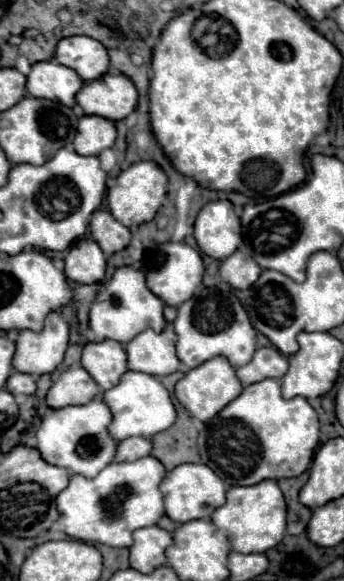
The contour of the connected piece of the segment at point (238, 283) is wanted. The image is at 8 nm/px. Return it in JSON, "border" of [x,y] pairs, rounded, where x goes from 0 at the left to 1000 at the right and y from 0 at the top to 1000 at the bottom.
{"border":[[[683,432],[672,442],[642,449],[637,460],[642,480],[660,484],[677,497],[718,497],[759,473],[759,460],[706,432]]]}

